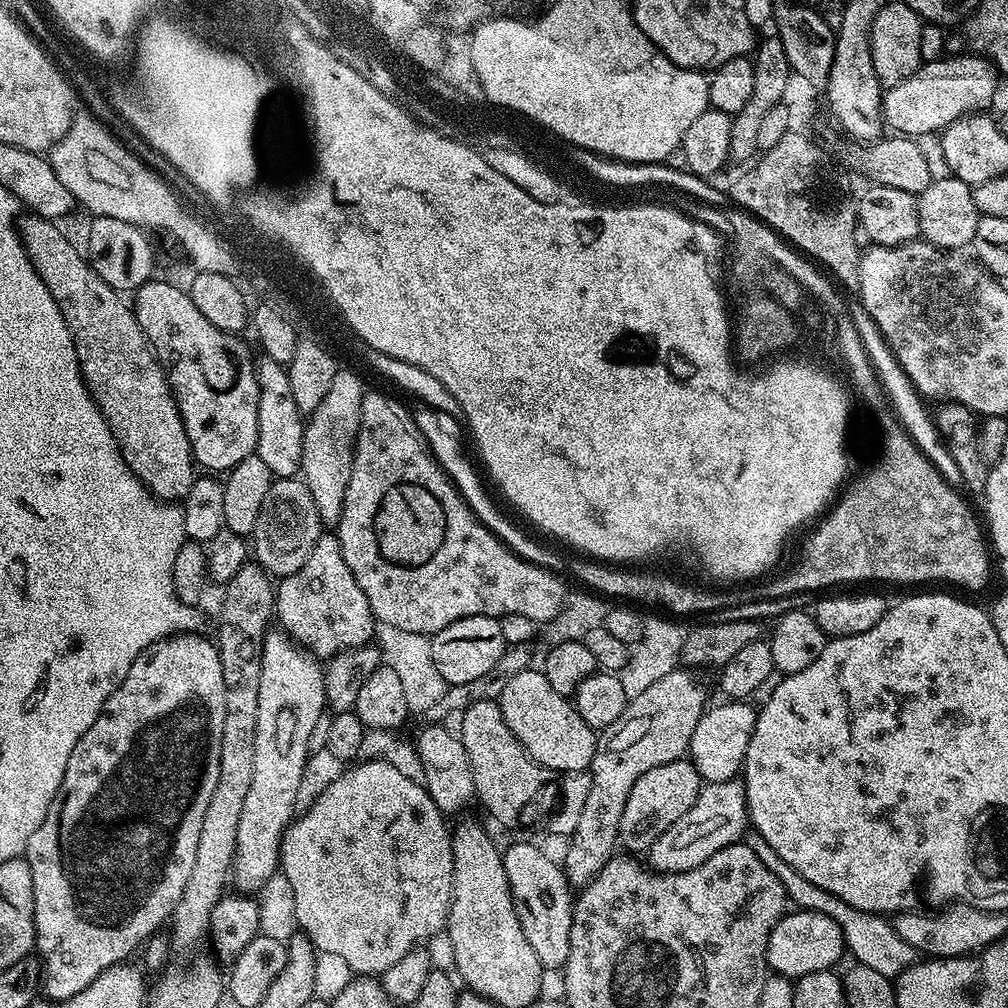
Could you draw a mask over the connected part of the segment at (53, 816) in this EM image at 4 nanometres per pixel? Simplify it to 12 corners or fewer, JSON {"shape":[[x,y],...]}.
{"shape":[[220,649],[134,658],[26,859],[49,1001],[176,908],[218,786]]}

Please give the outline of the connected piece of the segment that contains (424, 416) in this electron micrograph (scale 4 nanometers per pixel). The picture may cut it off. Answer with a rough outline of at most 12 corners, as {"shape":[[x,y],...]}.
{"shape":[[422,406],[420,435],[477,520],[516,555],[559,562],[494,504],[458,442],[459,421]]}

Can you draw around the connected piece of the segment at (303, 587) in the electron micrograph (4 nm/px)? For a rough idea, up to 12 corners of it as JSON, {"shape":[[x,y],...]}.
{"shape":[[321,533],[279,581],[274,616],[317,658],[360,648],[378,627]]}

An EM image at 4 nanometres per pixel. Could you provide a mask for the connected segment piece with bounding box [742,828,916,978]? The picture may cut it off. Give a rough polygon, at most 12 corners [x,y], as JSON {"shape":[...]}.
{"shape":[[758,834],[742,842],[782,882],[793,907],[838,922],[857,963],[889,978],[915,948],[879,913],[807,882]]}

